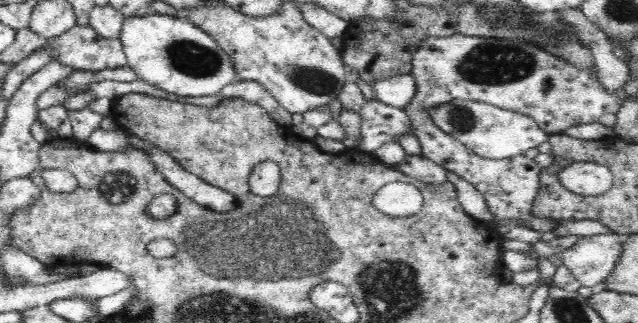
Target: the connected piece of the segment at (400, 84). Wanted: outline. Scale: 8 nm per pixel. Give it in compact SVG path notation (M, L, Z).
M412 73L393 75L374 83L376 100L400 109L406 109L416 97L416 78Z

